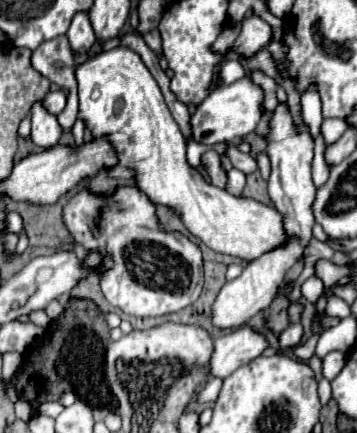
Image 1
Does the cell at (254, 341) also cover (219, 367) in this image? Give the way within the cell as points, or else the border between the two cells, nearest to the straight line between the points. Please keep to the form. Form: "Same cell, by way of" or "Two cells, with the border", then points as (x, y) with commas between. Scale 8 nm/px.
Same cell, by way of (237, 353)

